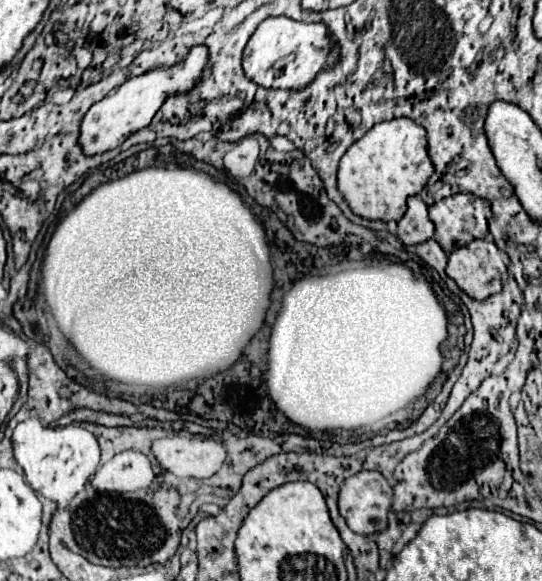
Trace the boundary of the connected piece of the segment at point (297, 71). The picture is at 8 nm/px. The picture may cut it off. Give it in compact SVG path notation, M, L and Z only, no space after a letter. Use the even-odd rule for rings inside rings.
M286 16L266 18L252 38L246 44L244 58L242 58L244 74L252 82L264 88L282 88L282 90L302 90L314 82L314 78L334 66L340 60L340 46L334 40L332 32L326 24L306 24L296 22Z

